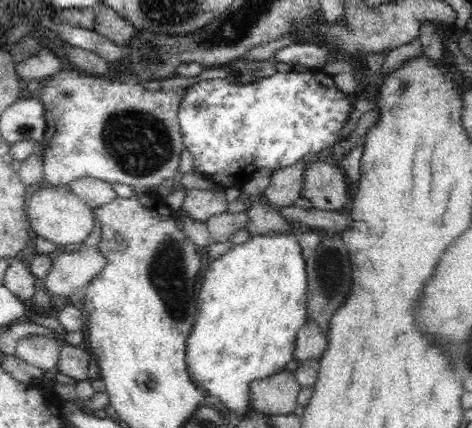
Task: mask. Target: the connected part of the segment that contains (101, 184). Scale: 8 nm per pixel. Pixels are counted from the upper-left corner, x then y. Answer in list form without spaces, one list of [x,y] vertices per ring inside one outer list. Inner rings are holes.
[[[82,177],[68,183],[66,189],[80,197],[91,209],[97,209],[116,198],[110,183],[97,178]]]

